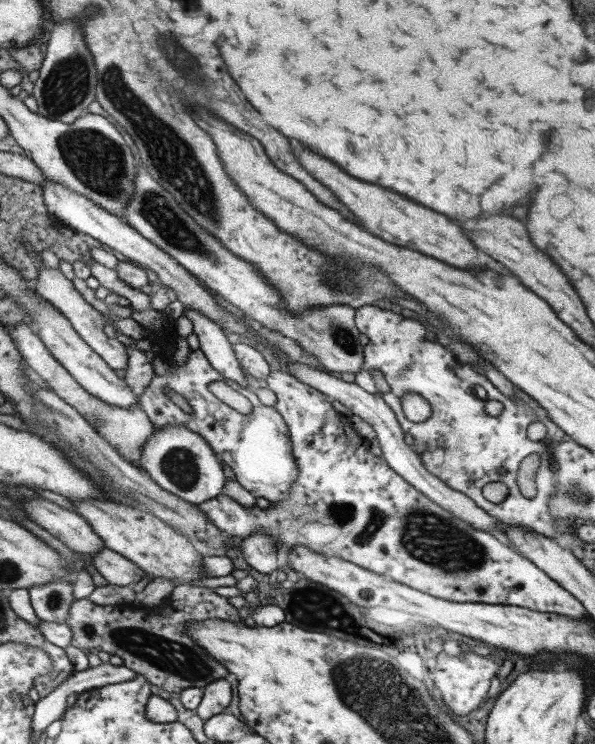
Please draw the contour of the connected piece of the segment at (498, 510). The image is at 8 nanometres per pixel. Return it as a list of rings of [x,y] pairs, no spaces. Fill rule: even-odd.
[[[361,306],[355,310],[355,326],[361,334],[367,336],[367,344],[363,348],[363,364],[355,374],[355,384],[367,390],[369,394],[379,394],[385,404],[395,412],[395,418],[401,430],[413,436],[413,452],[419,454],[423,468],[441,480],[447,488],[461,492],[475,506],[479,506],[487,516],[493,516],[497,522],[505,526],[527,528],[537,536],[545,536],[549,540],[561,534],[575,534],[579,524],[573,518],[553,518],[549,516],[549,500],[557,494],[557,474],[553,474],[553,460],[547,448],[547,440],[531,442],[525,436],[525,428],[535,422],[535,414],[523,402],[517,402],[509,396],[503,396],[485,376],[471,372],[467,364],[457,364],[453,360],[453,352],[447,352],[437,342],[429,342],[425,338],[425,330],[421,324],[407,320],[389,310],[381,310],[377,306]],[[369,370],[379,370],[389,384],[389,392],[377,392]],[[473,386],[481,386],[487,392],[487,400],[497,400],[503,404],[499,416],[487,416],[483,412],[485,402],[477,400],[471,394]],[[407,392],[415,392],[425,398],[431,406],[431,416],[423,422],[411,422],[403,418],[403,408],[399,398]],[[539,454],[541,464],[535,474],[537,494],[533,498],[523,498],[517,488],[517,470],[525,456]],[[503,468],[505,474],[499,476],[497,470]],[[491,482],[503,482],[507,486],[507,496],[499,504],[491,504],[483,498],[481,488]]]

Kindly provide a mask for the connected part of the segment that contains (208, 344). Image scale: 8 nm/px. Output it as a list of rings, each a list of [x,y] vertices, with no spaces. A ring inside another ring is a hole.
[[[193,308],[183,310],[183,316],[193,322],[193,332],[199,340],[199,350],[205,354],[213,370],[217,370],[223,380],[231,380],[237,382],[241,388],[247,388],[247,380],[243,376],[245,372],[223,334],[223,328]]]

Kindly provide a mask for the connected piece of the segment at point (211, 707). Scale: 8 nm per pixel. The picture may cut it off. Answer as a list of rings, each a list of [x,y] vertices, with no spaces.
[[[231,678],[227,680],[215,680],[211,684],[207,684],[203,688],[203,698],[201,698],[201,704],[197,706],[195,714],[205,722],[209,720],[211,716],[215,714],[223,714],[225,708],[231,704],[231,698],[233,698],[233,686],[235,682]]]

